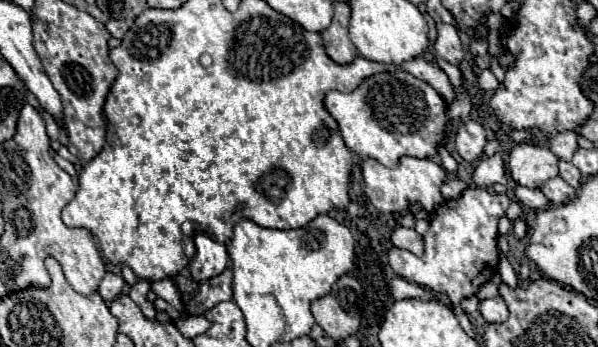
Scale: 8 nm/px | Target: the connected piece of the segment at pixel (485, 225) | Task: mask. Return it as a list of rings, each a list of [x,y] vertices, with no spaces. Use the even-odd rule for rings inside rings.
[[[466,188],[458,198],[442,202],[430,220],[430,228],[424,234],[424,254],[418,258],[410,254],[408,250],[396,250],[392,248],[388,252],[388,264],[394,270],[396,276],[416,282],[424,288],[430,288],[436,294],[444,294],[452,304],[460,304],[464,298],[470,298],[478,292],[478,288],[492,278],[492,274],[498,268],[498,218],[506,212],[510,200],[506,194],[494,194],[484,188]]]

